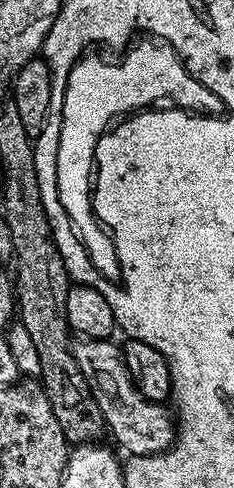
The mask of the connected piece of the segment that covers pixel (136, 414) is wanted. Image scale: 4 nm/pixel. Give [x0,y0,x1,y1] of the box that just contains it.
[71,338,177,456]

